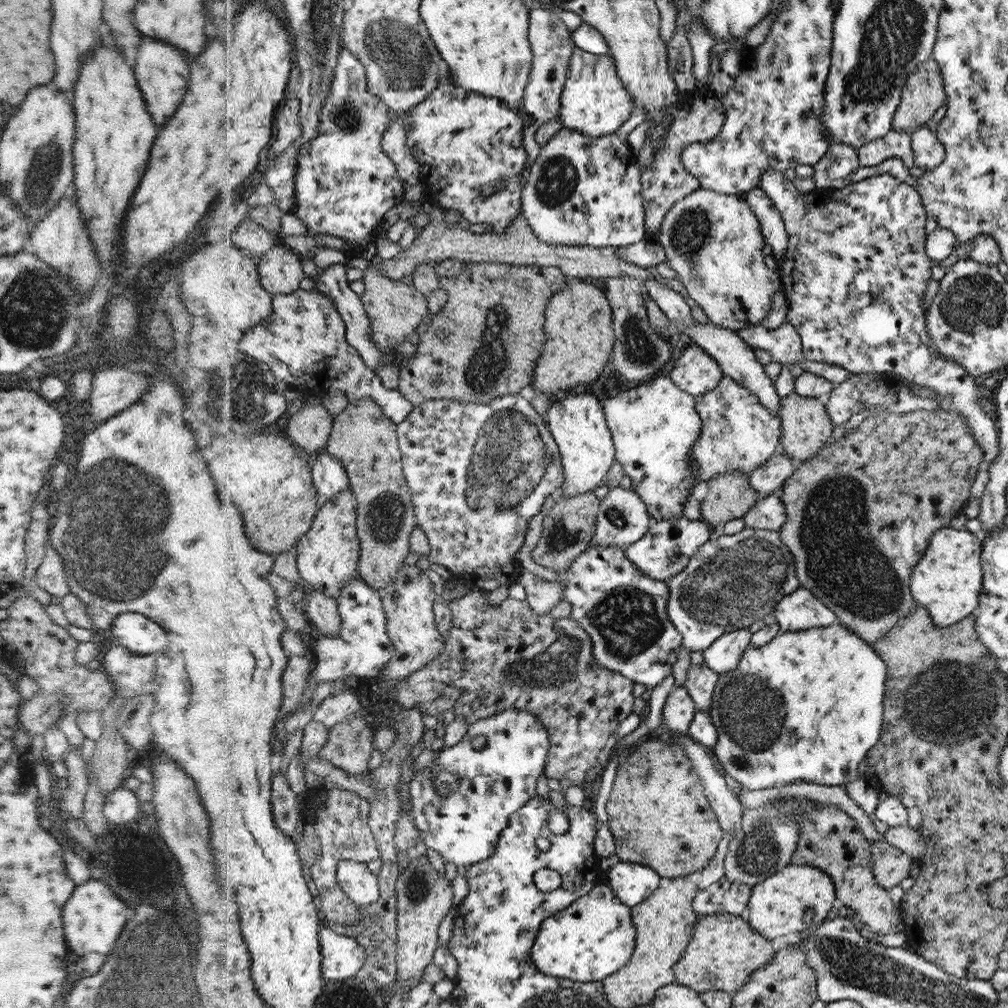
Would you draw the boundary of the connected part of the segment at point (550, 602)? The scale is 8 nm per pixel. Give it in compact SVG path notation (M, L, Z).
M524 569L519 572L516 581L524 586L526 602L535 613L543 615L548 613L562 600L562 590L556 588L552 581L546 581L535 576L532 572Z

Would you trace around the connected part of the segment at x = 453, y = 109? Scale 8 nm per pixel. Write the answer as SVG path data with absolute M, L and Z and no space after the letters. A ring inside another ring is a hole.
M446 78L442 85L433 92L426 102L419 104L402 118L411 122L409 147L423 166L422 185L426 188L426 201L440 204L447 210L462 211L470 223L486 224L489 234L505 234L513 226L514 220L522 215L521 193L524 188L520 183L520 172L526 164L526 150L522 147L526 112L522 108L509 108L505 101L495 96L490 98L478 92L462 88L452 78ZM506 180L506 186L496 190L490 196L480 196L484 184L496 184Z

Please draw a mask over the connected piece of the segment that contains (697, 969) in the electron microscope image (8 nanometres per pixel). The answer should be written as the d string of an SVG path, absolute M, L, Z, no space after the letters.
M716 913L701 915L698 924L689 940L683 958L674 966L676 975L675 982L678 985L686 985L698 993L708 991L724 991L730 994L735 993L744 987L757 968L770 964L770 960L776 955L773 945L768 937L758 933L748 922L738 915L728 913Z

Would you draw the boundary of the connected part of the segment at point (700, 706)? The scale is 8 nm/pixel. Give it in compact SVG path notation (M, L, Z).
M705 663L690 665L683 687L689 690L691 696L693 696L694 702L697 704L697 710L710 712L712 694L714 694L714 688L718 684L718 678L719 674L710 670Z

